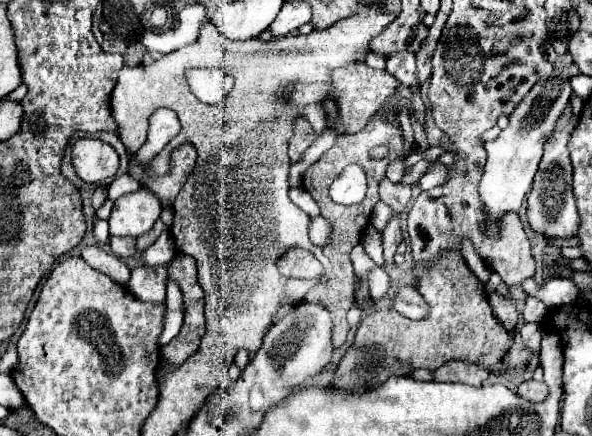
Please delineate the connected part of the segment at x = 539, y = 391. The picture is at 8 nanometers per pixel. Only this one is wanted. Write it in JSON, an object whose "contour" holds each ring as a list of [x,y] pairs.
{"contour":[[[529,379],[529,381],[523,381],[519,385],[519,391],[517,391],[523,399],[529,399],[529,401],[543,401],[547,397],[547,385],[541,383],[541,381],[535,381],[535,379]]]}

